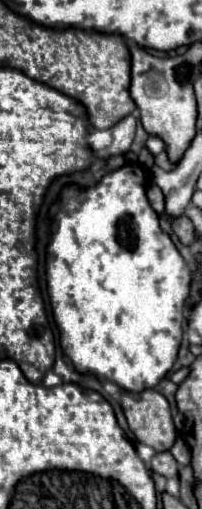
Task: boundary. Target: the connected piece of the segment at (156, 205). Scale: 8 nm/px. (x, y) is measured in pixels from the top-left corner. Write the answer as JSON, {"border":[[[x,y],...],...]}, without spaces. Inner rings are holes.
{"border":[[[150,184],[150,186],[148,186],[148,200],[150,200],[152,208],[154,208],[160,216],[164,216],[164,210],[166,210],[166,206],[164,206],[164,194],[162,194],[162,190],[158,190],[156,184]]]}

